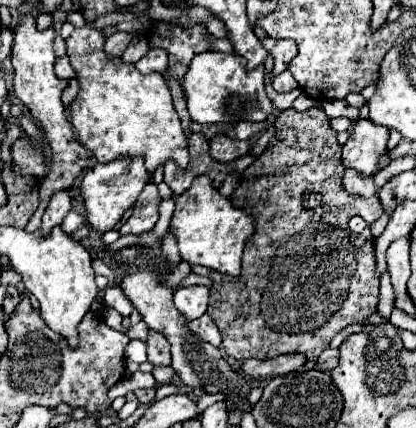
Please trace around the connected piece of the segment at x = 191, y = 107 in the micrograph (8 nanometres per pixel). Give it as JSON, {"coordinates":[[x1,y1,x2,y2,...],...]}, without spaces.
{"coordinates":[[206,51,190,61,190,69,182,81,188,113,198,123,238,123,238,121,266,121,274,105,264,93,264,69,246,71,246,59,236,53]]}

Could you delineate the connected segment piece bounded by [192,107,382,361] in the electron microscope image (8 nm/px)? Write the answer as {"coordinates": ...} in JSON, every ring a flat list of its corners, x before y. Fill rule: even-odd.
{"coordinates":[[312,107,304,113,298,113,296,109,280,111,278,143,258,157,258,173,256,161,244,169,240,185,230,195,232,205,254,219,254,233,244,247,242,273,230,279,228,275,220,275,218,271,206,267,192,267,194,273,212,281,208,315,222,333,224,351,234,359,242,361,248,357,272,359,280,355,302,355,308,361,316,361,340,329,366,319,378,307,380,277,376,271,374,237,370,227,352,235,348,219,352,215,360,215,368,225,372,225,382,215,382,205,378,197,366,199,350,195,342,187,344,167,338,157,342,147,336,141,336,135,338,133,330,127,326,113,322,113,322,107],[306,193,322,195,322,205,306,211,302,207]]}

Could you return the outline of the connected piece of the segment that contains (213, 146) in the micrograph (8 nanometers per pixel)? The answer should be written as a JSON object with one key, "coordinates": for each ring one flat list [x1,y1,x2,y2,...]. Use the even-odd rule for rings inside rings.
{"coordinates":[[218,133,210,139,210,155,218,161,218,163,228,163,234,161,242,155,246,155,250,149,248,141,238,141,238,139,230,139,224,133]]}

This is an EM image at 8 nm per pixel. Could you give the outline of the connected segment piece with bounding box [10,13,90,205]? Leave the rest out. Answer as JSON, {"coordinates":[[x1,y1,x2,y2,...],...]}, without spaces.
{"coordinates":[[24,13,22,21,12,27,12,67,14,67,14,95,30,109,32,119,44,129,44,137,52,147,52,165,48,175,40,181,40,205,46,205,50,195,58,189,70,189,74,179,82,169,88,167,88,151,74,139,72,125,68,117,64,115,64,105,60,101,62,91,68,87,68,81,58,79,54,75,54,49,52,41,56,31,54,29,44,29,38,31,36,27,36,17,32,13]]}

